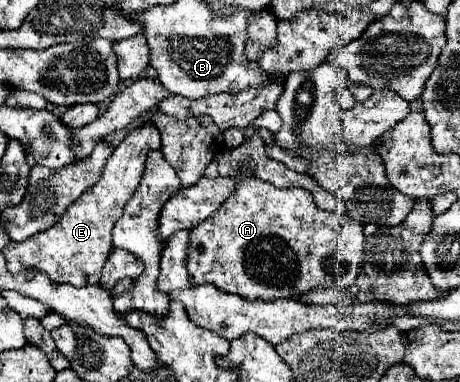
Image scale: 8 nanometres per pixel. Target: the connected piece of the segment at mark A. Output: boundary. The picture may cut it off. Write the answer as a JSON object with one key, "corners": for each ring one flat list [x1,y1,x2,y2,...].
{"corners":[[241,178,235,192,219,206,219,210,203,220,189,234,187,272,191,284,213,284,221,292,243,296,245,300,273,302,307,294,313,288,349,288,365,264,363,258,363,224,341,212,325,212,313,204,311,192,305,188,275,188,257,178]]}

